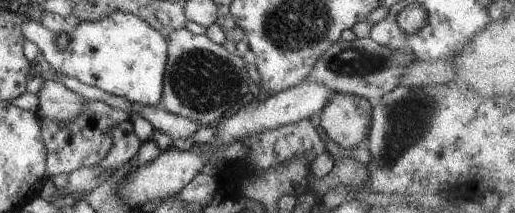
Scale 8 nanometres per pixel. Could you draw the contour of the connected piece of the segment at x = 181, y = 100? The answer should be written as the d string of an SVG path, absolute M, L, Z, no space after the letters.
M184 28L168 37L167 65L163 74L161 107L169 113L189 118L200 126L215 124L225 110L241 98L241 86L249 86L249 74L241 56L229 53L206 35L195 35Z

